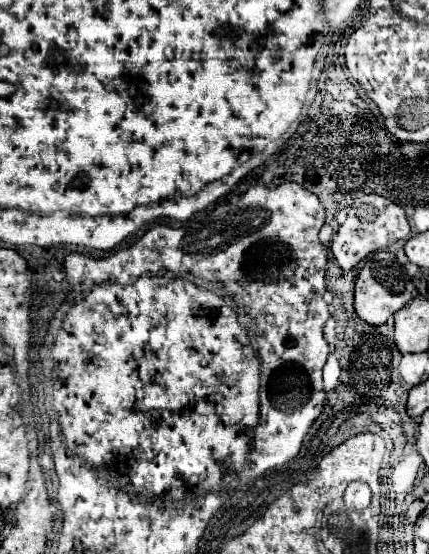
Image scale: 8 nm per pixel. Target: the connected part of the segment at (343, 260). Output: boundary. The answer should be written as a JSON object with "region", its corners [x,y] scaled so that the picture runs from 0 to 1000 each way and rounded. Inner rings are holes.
{"region":[[[851,350],[837,354],[809,386],[809,397],[795,404],[795,412],[781,422],[781,433],[772,437],[772,455],[776,466],[786,469],[786,477],[800,487],[828,484],[837,469],[846,469],[855,458],[893,451],[911,440],[921,440],[925,433],[949,433],[958,426],[958,408],[949,401],[944,379],[916,365],[907,365],[902,357],[883,354],[883,350]]]}

